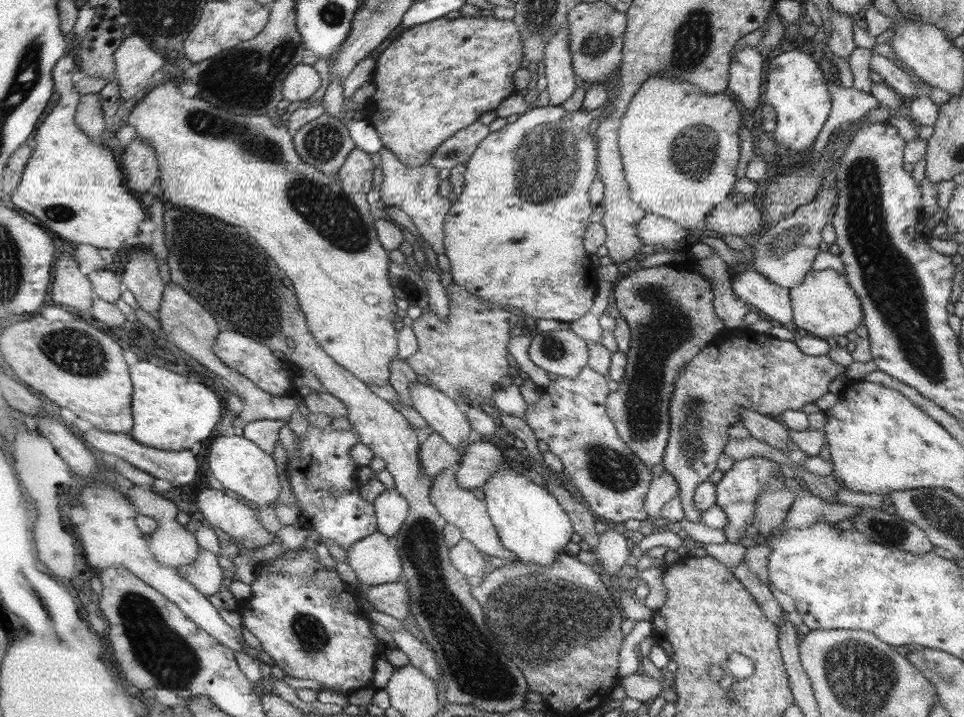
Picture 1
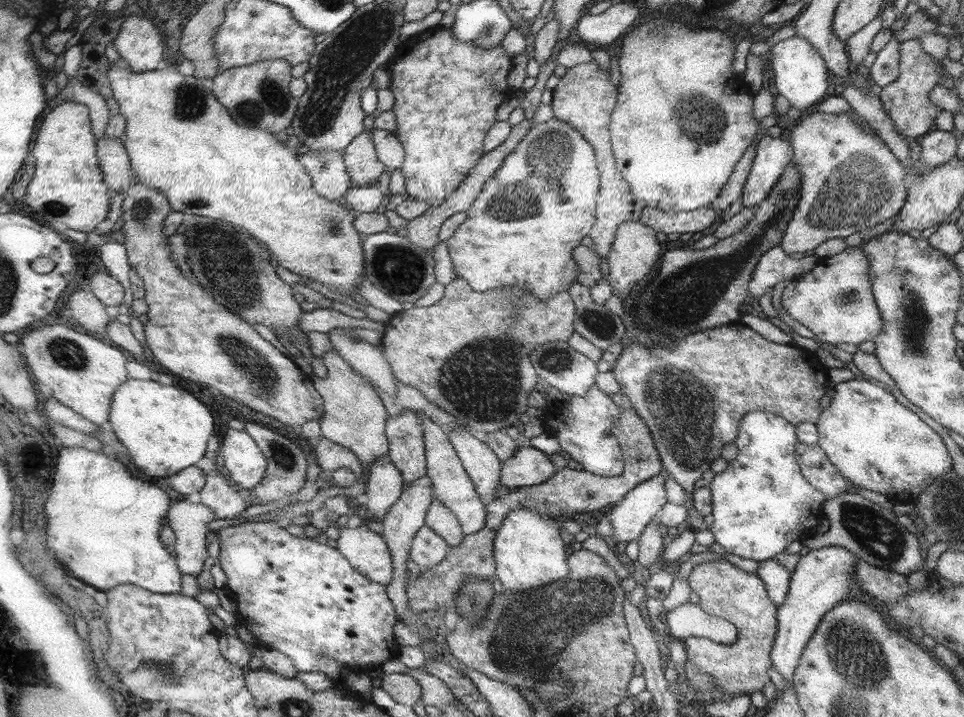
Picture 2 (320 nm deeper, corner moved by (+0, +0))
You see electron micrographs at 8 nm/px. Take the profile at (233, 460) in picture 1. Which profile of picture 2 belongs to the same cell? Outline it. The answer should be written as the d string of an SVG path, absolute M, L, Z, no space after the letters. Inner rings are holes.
M229 428L220 447L225 457L223 465L238 488L254 489L266 476L266 454L245 429Z

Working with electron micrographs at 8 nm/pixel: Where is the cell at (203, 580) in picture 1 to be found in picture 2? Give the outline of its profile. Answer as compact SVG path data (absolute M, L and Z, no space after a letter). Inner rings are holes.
M186 499L175 502L168 515L166 516L168 525L175 531L177 544L175 557L178 559L178 565L185 574L197 575L204 570L205 560L209 558L209 526L213 520L217 520L217 513L203 503L191 503Z

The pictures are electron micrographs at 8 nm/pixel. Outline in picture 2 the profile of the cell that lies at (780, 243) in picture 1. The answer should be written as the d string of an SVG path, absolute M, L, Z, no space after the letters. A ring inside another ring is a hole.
M812 113L795 124L788 141L794 149L792 164L800 183L799 200L780 241L786 254L813 251L823 240L844 239L860 230L873 228L901 212L912 179L906 175L904 166L891 154L885 143L877 135L864 132L849 113Z

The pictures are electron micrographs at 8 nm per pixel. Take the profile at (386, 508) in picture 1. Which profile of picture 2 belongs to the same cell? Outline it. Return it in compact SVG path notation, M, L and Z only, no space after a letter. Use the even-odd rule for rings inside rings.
M391 457L374 460L368 476L364 495L366 506L374 518L381 519L404 493L405 486L401 471Z

